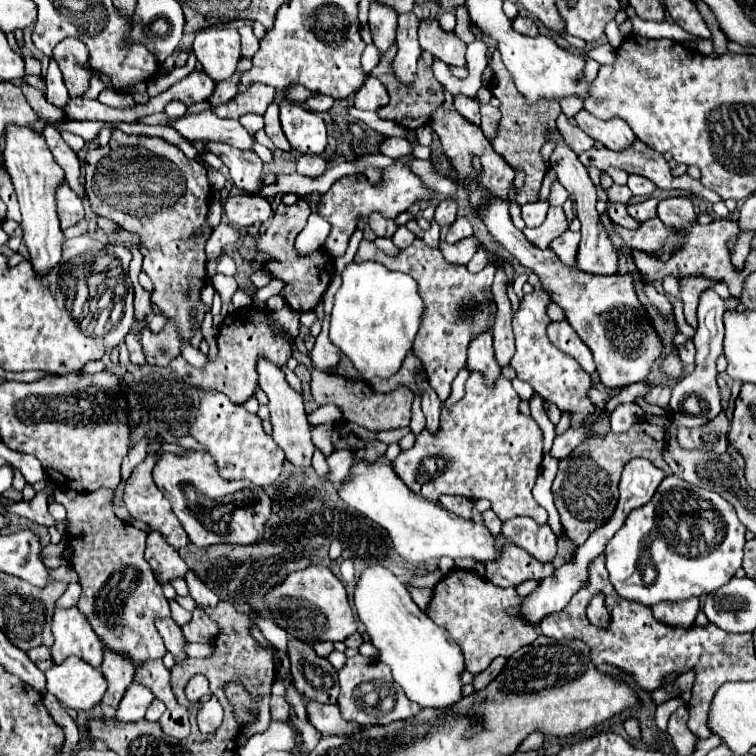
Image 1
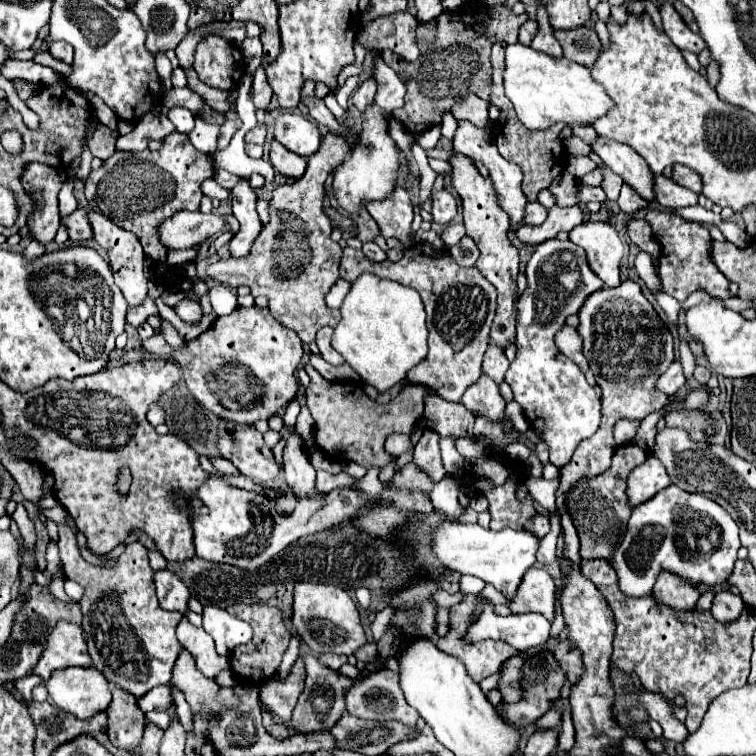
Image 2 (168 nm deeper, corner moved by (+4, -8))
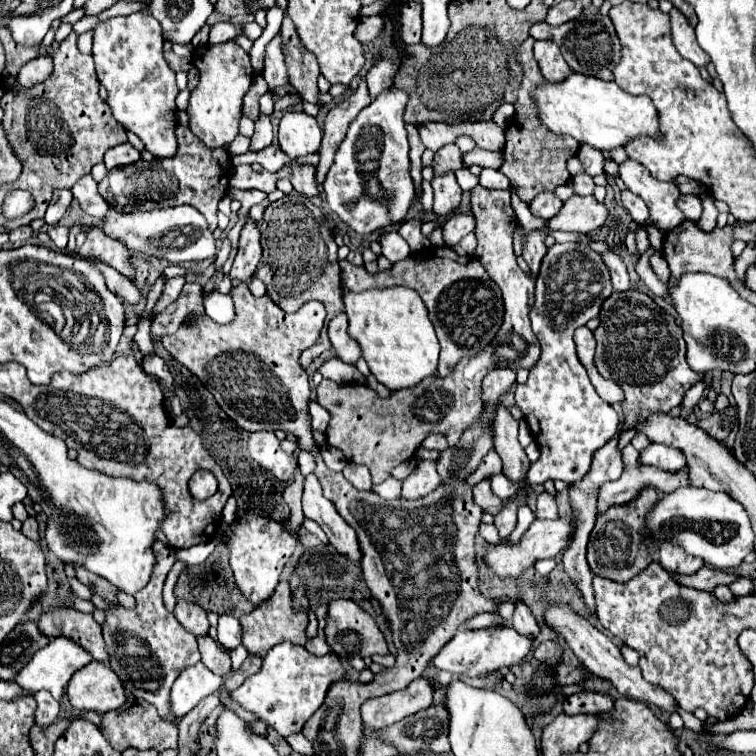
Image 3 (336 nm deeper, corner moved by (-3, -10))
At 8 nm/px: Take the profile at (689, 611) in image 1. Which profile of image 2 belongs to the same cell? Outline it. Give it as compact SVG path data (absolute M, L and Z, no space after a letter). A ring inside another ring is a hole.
M663 569L657 577L657 583L653 587L653 597L661 605L669 605L673 609L693 609L699 599L699 589L695 589L693 583L685 581L683 577L675 575L673 571Z

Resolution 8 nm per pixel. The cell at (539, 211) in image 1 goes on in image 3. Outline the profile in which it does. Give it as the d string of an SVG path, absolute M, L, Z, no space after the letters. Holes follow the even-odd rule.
M544 191L540 195L536 195L530 203L530 211L534 217L540 217L540 219L552 219L562 207L562 201L550 193L550 191Z

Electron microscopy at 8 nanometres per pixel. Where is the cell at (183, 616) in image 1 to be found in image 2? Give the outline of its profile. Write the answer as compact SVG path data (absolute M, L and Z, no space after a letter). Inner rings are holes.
M187 617L179 623L177 637L179 637L181 645L195 657L195 665L205 677L215 679L221 671L229 669L229 659L215 653L215 643L205 633L205 629L193 627Z

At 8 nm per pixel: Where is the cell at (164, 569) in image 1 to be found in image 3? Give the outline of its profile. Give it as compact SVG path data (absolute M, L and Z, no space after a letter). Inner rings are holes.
M176 599L176 607L174 607L174 617L182 623L182 627L194 635L206 635L208 633L208 619L206 619L206 611L192 601L186 599Z

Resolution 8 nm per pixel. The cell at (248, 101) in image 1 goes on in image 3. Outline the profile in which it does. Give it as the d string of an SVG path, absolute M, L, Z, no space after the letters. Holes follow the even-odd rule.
M274 37L268 47L266 47L266 57L264 57L264 69L262 77L268 83L268 91L274 95L276 89L288 85L288 73L284 65L284 55L280 47L280 37Z

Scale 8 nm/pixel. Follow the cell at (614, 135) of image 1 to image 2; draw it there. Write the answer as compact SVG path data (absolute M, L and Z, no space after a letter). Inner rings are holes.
M597 137L593 149L605 161L605 165L613 173L621 175L621 179L633 187L647 203L655 201L653 171L649 169L647 161L639 157L639 153L635 153L629 145L619 145L607 137Z

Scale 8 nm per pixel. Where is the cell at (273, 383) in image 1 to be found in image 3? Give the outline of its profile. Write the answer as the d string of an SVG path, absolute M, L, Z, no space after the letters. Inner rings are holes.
M314 473L304 477L302 509L304 509L306 517L310 517L312 521L316 521L322 527L322 531L326 533L330 545L336 551L346 553L350 559L360 563L362 555L360 555L356 531L340 517L334 503L330 503L330 499L326 499L322 495L322 487L320 487L318 477Z

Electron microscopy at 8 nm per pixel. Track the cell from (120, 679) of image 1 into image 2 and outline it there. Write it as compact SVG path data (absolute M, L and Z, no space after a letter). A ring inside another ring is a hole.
M113 687L113 701L107 709L109 725L107 735L115 747L133 751L139 747L143 737L143 721L145 715L137 707L137 699L131 693L123 693L123 689Z

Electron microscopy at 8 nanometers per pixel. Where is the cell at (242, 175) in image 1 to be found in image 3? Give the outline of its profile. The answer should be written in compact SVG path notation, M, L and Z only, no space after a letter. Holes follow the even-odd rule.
M248 219L244 229L240 231L238 239L238 253L230 271L230 277L234 281L248 283L256 271L256 265L260 261L262 247L260 247L260 225L254 219Z

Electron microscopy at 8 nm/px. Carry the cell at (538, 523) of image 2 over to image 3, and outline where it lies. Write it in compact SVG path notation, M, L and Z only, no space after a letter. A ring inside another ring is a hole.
M542 493L538 495L538 503L536 503L536 519L556 519L558 517L558 507L552 495Z

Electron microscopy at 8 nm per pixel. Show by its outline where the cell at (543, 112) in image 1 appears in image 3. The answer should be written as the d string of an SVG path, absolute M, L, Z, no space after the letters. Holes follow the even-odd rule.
M528 37L524 43L514 47L514 55L522 67L522 83L518 89L518 101L514 103L514 117L512 123L506 129L506 145L504 145L504 163L500 167L500 171L518 187L518 197L524 203L530 203L538 193L542 191L554 191L558 185L568 183L570 173L568 173L568 159L576 155L580 143L574 137L568 135L554 135L550 133L540 121L538 121L538 113L536 113L536 105L530 97L530 91L544 79L540 73L540 67L532 55L532 45L534 39Z

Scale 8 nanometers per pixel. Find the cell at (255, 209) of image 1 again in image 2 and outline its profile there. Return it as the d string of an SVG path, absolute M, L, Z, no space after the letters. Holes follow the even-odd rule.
M177 211L159 223L159 241L173 249L189 249L201 245L209 237L227 229L227 223L221 215L205 215L201 211Z

